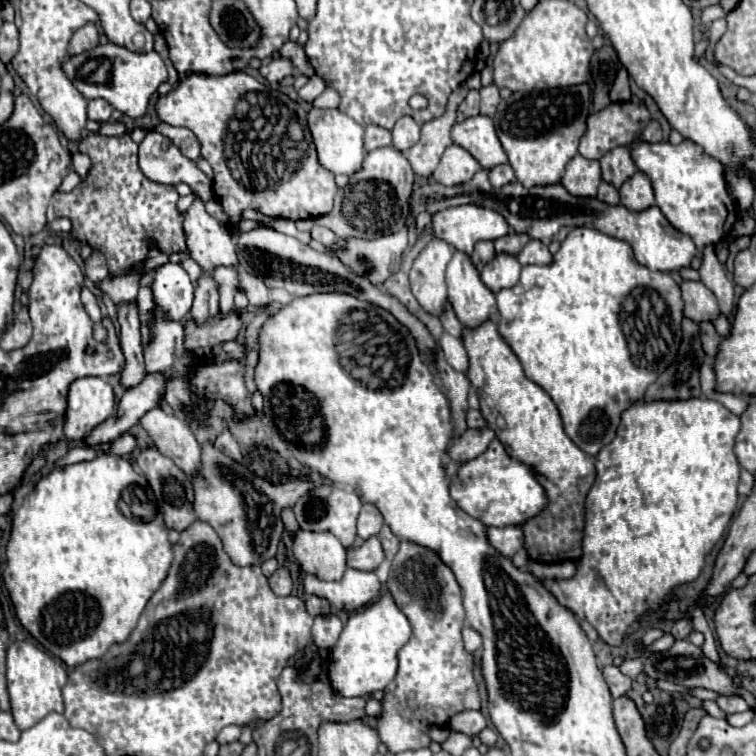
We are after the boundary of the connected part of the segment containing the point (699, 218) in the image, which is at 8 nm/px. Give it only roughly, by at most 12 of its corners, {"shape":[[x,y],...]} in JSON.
{"shape":[[692,140],[630,144],[698,256],[736,222],[724,166]]}

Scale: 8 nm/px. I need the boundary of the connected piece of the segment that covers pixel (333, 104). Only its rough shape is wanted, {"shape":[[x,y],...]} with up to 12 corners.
{"shape":[[326,88],[312,103],[317,108],[336,108],[340,96]]}

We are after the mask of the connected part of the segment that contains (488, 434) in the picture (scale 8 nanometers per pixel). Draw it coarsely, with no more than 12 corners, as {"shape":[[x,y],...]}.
{"shape":[[492,428],[466,430],[450,448],[452,460],[468,462],[488,450]]}

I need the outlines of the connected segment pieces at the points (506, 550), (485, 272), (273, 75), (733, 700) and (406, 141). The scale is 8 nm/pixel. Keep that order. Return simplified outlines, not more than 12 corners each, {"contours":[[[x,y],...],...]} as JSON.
{"contours":[[[520,526],[487,527],[487,538],[502,556],[524,546]],[[496,254],[482,268],[496,294],[518,282],[522,266],[512,254]],[[276,56],[260,66],[268,82],[278,82],[294,70],[292,60]],[[720,696],[720,704],[728,714],[748,710],[740,696]],[[410,116],[392,128],[392,144],[406,152],[420,138],[420,126]]]}

